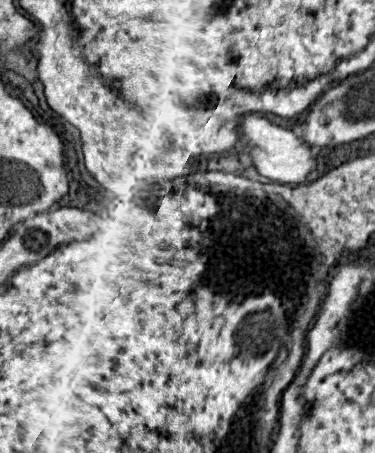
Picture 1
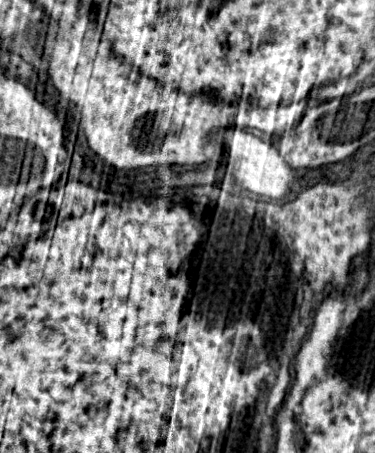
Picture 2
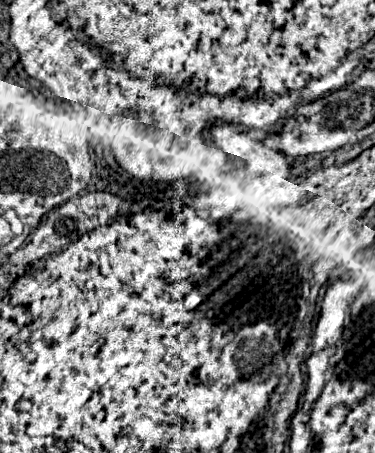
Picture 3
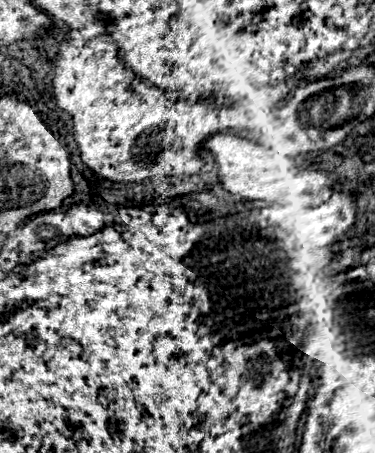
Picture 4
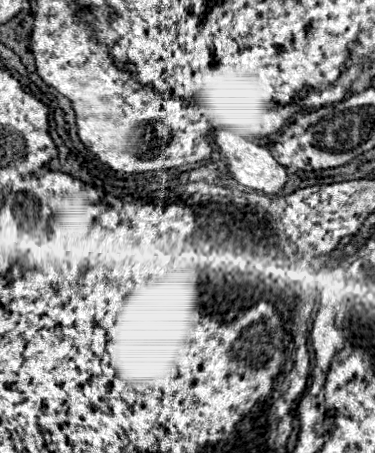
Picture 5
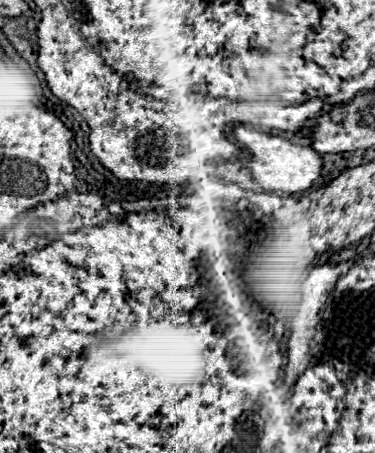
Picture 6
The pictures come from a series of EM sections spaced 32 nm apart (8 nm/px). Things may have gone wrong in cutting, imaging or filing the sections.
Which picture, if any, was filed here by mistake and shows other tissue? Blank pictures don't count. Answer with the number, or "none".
none

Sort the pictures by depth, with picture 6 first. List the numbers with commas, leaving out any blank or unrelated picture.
6, 3, 1, 5, 2, 4

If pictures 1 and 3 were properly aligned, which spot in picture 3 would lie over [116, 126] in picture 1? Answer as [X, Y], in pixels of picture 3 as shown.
[102, 89]

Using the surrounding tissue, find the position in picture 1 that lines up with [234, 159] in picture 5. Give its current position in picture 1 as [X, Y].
[257, 148]

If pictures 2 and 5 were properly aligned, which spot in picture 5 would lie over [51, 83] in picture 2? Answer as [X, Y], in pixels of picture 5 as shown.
[38, 75]

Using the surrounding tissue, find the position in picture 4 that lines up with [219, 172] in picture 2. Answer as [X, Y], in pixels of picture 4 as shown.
[210, 180]

